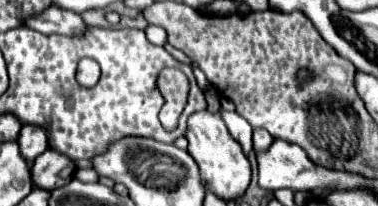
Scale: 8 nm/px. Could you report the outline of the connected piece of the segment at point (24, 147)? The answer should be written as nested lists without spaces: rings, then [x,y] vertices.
[[[23,125],[19,131],[19,149],[23,159],[31,163],[37,155],[47,151],[47,135],[35,125]]]

